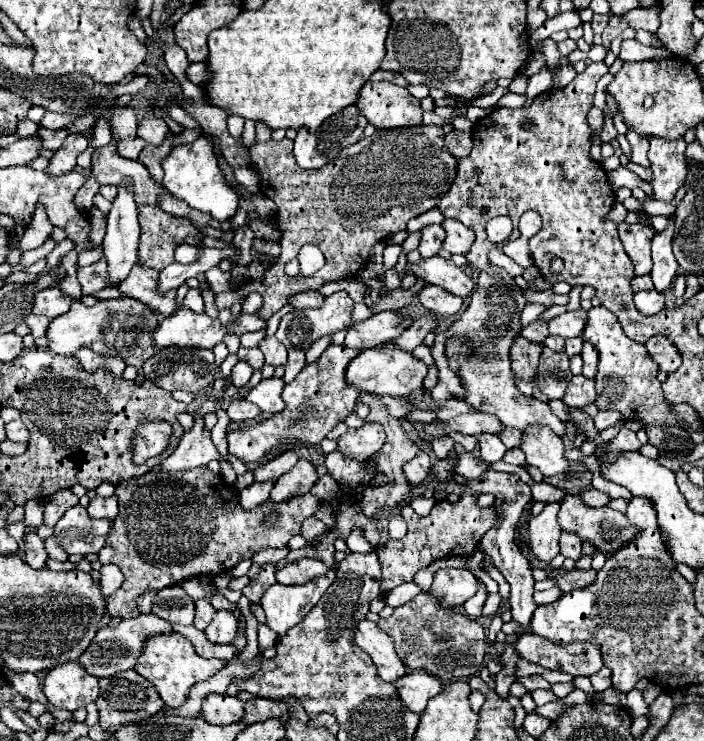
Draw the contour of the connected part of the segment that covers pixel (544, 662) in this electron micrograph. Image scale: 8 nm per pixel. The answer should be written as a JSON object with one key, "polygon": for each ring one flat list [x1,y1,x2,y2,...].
{"polygon":[[537,634,519,636,515,650,521,658,539,664,549,670,563,670,571,676,591,676,601,670,601,652,587,642,575,644,555,644]]}

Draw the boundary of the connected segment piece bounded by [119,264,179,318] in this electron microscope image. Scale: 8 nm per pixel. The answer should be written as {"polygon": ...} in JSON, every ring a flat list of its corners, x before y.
{"polygon":[[135,264,135,268,131,268,131,276,127,276,123,284,119,284,119,292,121,296,133,296,135,300,145,302,165,318,173,316,175,310,179,308,177,290,171,290,169,298,163,298,163,294,157,288,157,280,159,272,155,272,153,268,139,268,139,264]]}

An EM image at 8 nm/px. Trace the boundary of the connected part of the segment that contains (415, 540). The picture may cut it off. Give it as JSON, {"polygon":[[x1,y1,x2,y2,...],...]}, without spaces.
{"polygon":[[463,494,457,504,441,500,425,518,417,516,411,508,403,506,401,516,409,526,407,536,401,540,387,540,381,548,377,548,377,554,383,566,383,580,381,580,383,594,391,592,395,586,403,582,411,582,421,568,427,568,431,562,439,558,471,556,479,546,479,540,483,538,483,534,497,524,495,508,479,508,475,494]]}

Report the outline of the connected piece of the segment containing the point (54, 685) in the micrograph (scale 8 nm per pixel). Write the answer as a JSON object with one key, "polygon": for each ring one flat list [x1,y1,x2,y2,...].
{"polygon":[[67,662,47,672,43,694,53,706,75,712,77,708,85,708,89,702,97,700,99,684,79,662]]}

